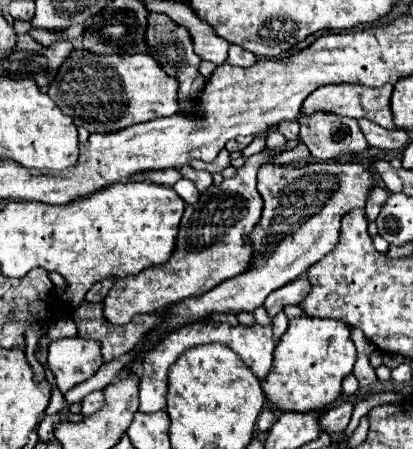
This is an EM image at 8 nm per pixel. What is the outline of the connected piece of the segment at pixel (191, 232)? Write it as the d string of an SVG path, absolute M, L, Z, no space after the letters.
M264 150L246 158L246 164L238 168L232 178L226 178L218 186L212 184L200 194L200 200L194 206L186 206L172 258L166 264L144 268L138 276L118 278L104 300L106 320L112 324L126 324L134 314L164 310L190 296L200 296L220 282L246 272L252 266L254 254L250 232L258 224L264 206L262 196L254 186L254 178L262 166L262 160L274 156L278 154Z

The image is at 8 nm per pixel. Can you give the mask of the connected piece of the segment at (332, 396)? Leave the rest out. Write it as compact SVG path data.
M292 318L288 330L274 350L272 370L262 378L262 390L274 410L310 412L332 406L342 392L342 378L348 376L356 362L356 348L350 340L350 328L340 320Z

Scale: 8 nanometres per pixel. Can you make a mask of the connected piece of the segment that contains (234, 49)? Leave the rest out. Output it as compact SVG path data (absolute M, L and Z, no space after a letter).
M230 46L230 50L228 50L228 64L252 66L254 62L256 62L256 56L252 52L246 52L244 48L238 48L238 46Z

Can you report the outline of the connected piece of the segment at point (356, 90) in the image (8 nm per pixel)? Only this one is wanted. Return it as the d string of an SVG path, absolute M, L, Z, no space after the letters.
M331 84L318 88L310 94L310 98L304 100L302 104L302 114L310 116L314 112L334 112L338 116L350 116L350 118L368 118L388 130L394 130L396 124L392 120L392 110L390 110L390 94L392 86L386 84L382 88L362 88L358 84Z

